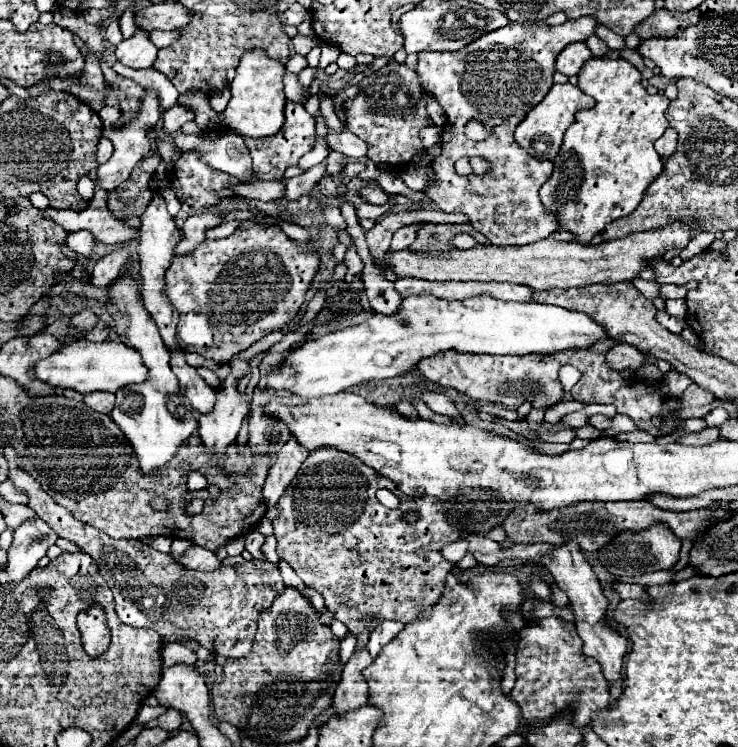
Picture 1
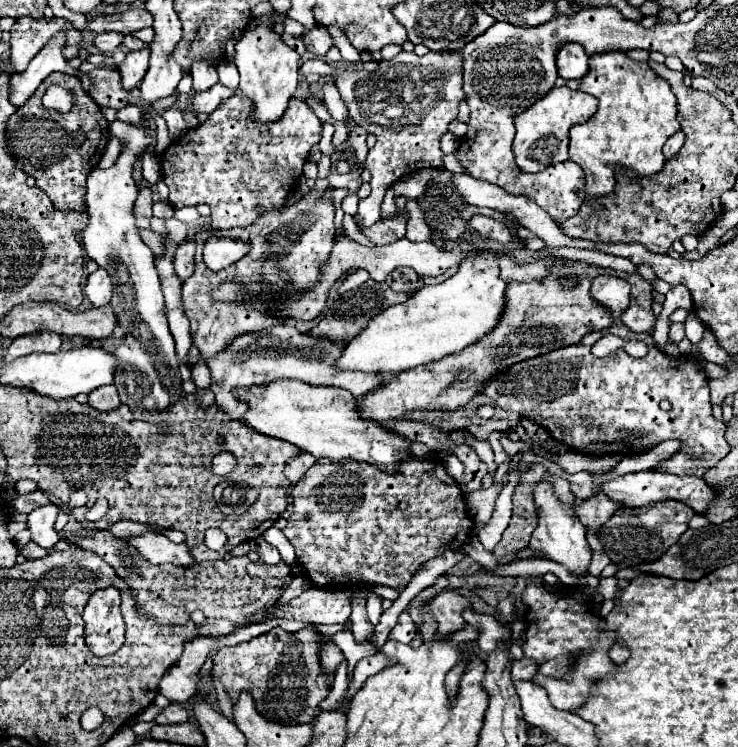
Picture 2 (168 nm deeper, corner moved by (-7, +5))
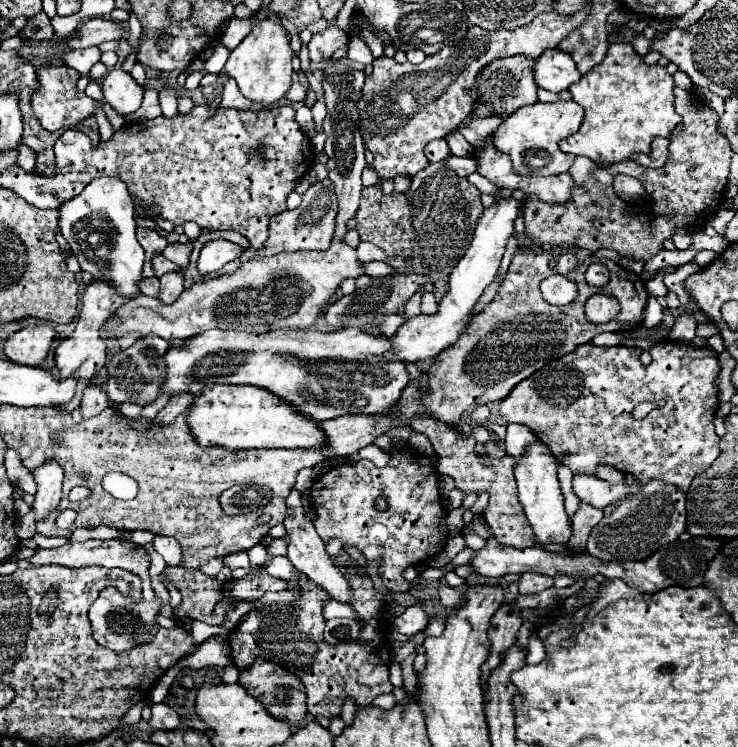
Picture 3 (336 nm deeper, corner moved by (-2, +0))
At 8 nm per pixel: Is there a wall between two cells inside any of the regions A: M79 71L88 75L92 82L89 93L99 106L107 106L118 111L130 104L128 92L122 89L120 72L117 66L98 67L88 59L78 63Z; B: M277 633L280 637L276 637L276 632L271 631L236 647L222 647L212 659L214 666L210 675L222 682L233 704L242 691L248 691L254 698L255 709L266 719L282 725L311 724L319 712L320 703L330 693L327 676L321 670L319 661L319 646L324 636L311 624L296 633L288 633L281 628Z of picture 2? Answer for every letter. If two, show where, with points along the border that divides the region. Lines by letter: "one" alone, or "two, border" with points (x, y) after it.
A: one
B: one

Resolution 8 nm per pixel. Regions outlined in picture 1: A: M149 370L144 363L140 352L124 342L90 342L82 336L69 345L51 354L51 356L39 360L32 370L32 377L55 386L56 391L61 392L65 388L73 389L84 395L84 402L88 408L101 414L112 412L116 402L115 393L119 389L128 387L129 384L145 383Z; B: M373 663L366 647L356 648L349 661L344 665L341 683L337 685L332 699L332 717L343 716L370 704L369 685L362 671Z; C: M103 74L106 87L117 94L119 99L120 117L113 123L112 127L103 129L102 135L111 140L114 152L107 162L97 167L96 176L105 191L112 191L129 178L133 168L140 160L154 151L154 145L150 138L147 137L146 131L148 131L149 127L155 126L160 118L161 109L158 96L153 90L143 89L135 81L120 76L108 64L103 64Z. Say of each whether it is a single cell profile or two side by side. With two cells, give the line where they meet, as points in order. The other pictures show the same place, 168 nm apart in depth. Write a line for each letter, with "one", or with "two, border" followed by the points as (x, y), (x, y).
A: two, border (114, 393), (96, 390), (88, 391), (84, 395)
B: one
C: two, border (144, 89), (139, 102), (140, 108), (133, 118), (120, 127), (111, 127)

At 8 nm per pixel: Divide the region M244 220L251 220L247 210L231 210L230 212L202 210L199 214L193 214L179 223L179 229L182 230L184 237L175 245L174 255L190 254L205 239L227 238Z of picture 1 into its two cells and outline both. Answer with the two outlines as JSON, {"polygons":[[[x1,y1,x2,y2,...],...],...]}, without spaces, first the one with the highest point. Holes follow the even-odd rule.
{"polygons":[[[202,210,199,214,189,216,185,221,179,223,179,229,183,232,183,239,175,245,174,255,186,255,193,252,202,240,206,239,206,230,215,228,225,222,234,220,251,220,247,210,231,210,230,212,210,212]],[[232,220,231,222,225,222,219,226,216,226,215,228,212,228,212,229,210,228,205,231,206,239,219,240,221,238,227,238,231,234,233,234,233,232,235,232,235,230,239,227,239,224,241,224,241,221]]]}

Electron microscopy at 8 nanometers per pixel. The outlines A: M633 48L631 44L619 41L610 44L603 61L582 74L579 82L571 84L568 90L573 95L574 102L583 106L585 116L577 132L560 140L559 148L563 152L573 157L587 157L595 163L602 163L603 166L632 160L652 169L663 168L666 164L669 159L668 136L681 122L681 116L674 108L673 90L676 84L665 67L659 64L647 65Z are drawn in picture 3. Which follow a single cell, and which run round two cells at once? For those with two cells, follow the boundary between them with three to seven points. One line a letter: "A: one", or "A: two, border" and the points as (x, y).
A: two, border (667, 138), (658, 136), (651, 143), (651, 150), (648, 154), (636, 154), (633, 159)

